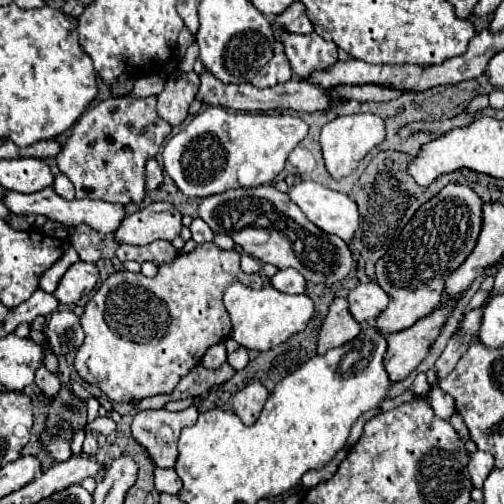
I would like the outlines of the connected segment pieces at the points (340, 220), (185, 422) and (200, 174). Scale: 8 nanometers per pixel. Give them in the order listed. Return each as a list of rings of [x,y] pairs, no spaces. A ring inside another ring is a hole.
[[[301,181],[289,187],[289,197],[321,231],[337,235],[345,243],[353,239],[359,227],[359,211],[347,195],[315,181]]]
[[[197,407],[179,413],[167,409],[139,411],[131,423],[133,439],[149,453],[155,467],[173,467],[177,459],[177,439],[183,427],[193,425]]]
[[[207,107],[197,113],[183,131],[169,139],[163,149],[163,167],[177,187],[191,199],[203,199],[241,187],[239,169],[245,163],[253,167],[249,185],[265,185],[283,171],[289,153],[299,145],[307,131],[309,125],[295,115],[265,115]]]

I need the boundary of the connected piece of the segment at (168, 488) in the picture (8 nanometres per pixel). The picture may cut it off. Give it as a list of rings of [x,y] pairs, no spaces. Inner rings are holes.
[[[155,469],[155,487],[161,493],[177,495],[179,493],[179,487],[183,487],[183,483],[177,477],[175,469]]]

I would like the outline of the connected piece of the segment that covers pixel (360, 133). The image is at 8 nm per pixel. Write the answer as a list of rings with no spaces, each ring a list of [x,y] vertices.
[[[357,113],[357,115],[339,115],[333,121],[329,121],[321,131],[321,149],[325,167],[331,173],[333,179],[347,177],[353,173],[359,165],[359,161],[377,145],[381,145],[385,139],[385,123],[375,113]]]

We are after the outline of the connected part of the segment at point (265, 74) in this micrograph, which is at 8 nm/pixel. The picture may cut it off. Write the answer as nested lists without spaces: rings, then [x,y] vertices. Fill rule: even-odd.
[[[277,51],[273,59],[259,69],[259,73],[253,77],[255,87],[273,87],[275,83],[285,83],[293,77],[293,69],[289,65],[289,59],[283,51]]]

